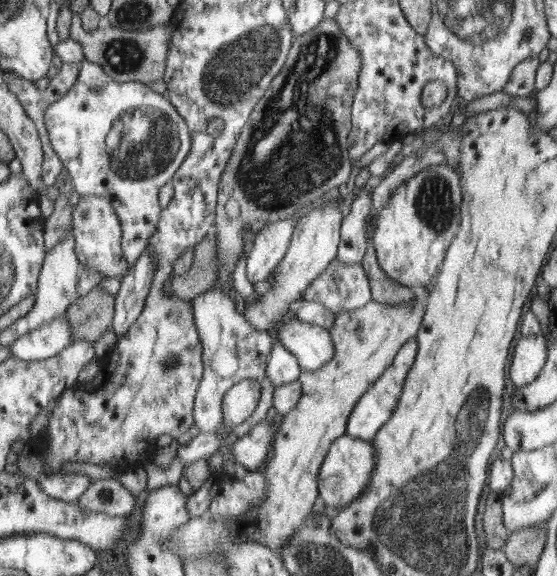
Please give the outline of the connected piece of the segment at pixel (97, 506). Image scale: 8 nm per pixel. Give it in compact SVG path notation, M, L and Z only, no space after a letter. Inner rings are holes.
M117 479L91 481L88 489L77 499L77 506L89 512L103 512L121 517L132 513L137 497L130 493Z

